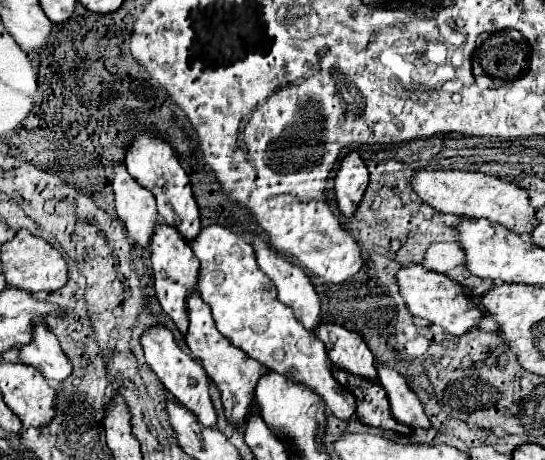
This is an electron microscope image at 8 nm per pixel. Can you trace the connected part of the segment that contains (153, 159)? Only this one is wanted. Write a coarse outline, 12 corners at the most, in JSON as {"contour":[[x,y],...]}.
{"contour":[[141,132],[127,172],[159,216],[193,242],[201,232],[189,176],[171,146]]}

